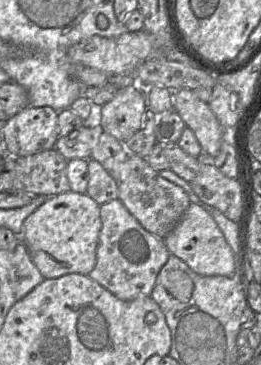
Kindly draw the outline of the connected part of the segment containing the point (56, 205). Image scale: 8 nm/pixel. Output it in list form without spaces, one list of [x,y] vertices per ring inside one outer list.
[[[67,191],[49,197],[25,219],[20,241],[28,248],[44,279],[70,273],[89,275],[96,265],[101,228],[100,205],[87,194]]]

